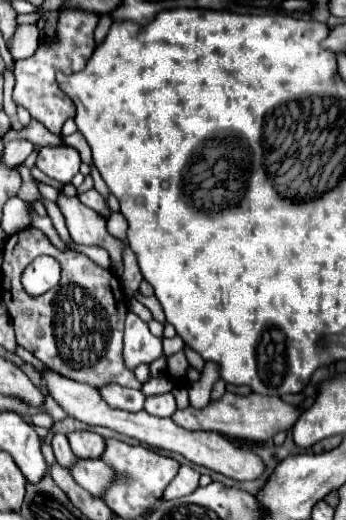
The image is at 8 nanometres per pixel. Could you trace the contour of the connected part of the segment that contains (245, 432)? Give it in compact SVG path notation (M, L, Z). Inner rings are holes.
M225 394L221 400L217 400L217 404L209 404L203 410L195 410L195 408L185 408L185 410L177 410L173 414L173 420L187 430L213 430L213 432L221 432L223 436L231 436L231 438L245 438L245 440L271 440L277 432L281 430L289 430L293 428L293 424L297 422L297 418L301 416L301 408L295 404L287 404L277 396L261 396L261 394L249 394L249 396L233 396L233 394Z

